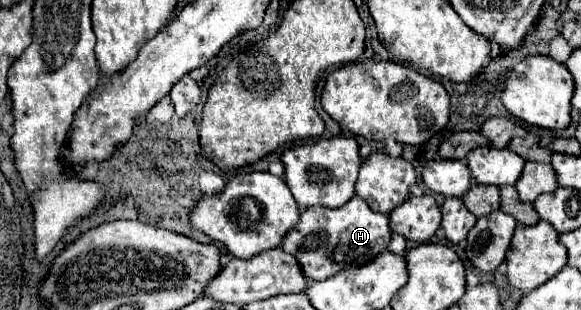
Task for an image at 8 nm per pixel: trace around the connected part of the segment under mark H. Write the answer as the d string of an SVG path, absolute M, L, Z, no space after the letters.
M354 197L338 209L308 207L300 215L300 223L284 237L282 249L298 259L308 279L324 281L328 277L334 277L342 269L362 267L370 263L376 255L388 249L390 239L390 219L382 213L372 211L368 203L364 203L364 199Z

